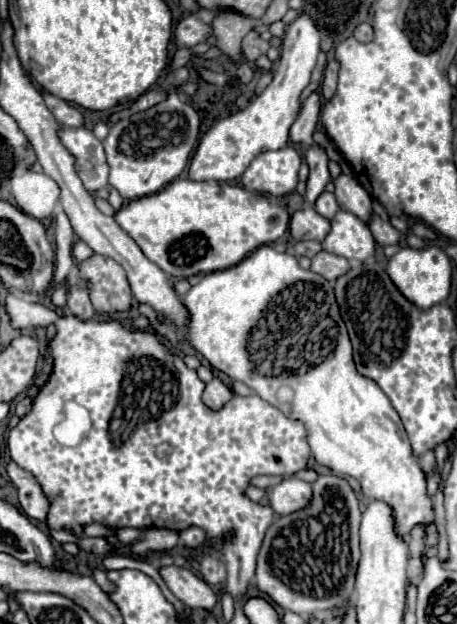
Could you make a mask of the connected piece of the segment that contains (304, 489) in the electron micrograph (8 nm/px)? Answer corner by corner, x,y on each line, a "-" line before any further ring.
285,478
281,484
269,490
271,508
281,516
299,512
305,508
305,504
309,504
309,500
313,500
313,488
309,482
299,478

